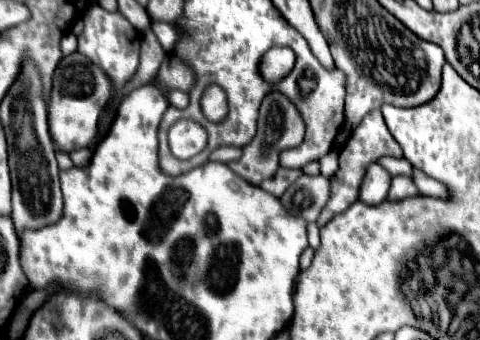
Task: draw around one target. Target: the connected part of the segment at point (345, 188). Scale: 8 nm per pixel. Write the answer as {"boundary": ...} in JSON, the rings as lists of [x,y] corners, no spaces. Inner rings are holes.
{"boundary":[[[373,110],[371,114],[367,114],[367,118],[363,118],[363,122],[353,130],[349,142],[345,144],[345,148],[339,152],[339,170],[331,176],[331,194],[327,200],[327,206],[321,210],[319,218],[317,218],[317,226],[327,224],[335,214],[347,210],[355,200],[357,200],[357,192],[359,192],[359,182],[363,180],[363,174],[367,170],[367,166],[371,162],[375,162],[381,156],[395,156],[395,158],[403,158],[403,150],[401,146],[395,142],[395,138],[391,136],[391,132],[387,130],[385,122],[383,122],[383,114],[381,110]]]}

